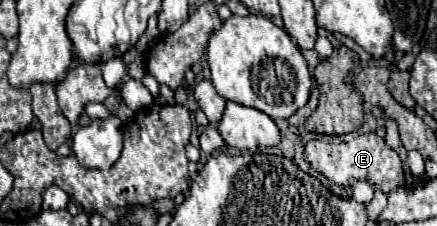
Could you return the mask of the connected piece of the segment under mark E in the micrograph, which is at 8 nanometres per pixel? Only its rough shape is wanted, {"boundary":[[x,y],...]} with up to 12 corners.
{"boundary":[[375,132],[309,140],[305,160],[341,188],[405,184],[397,152]]}

